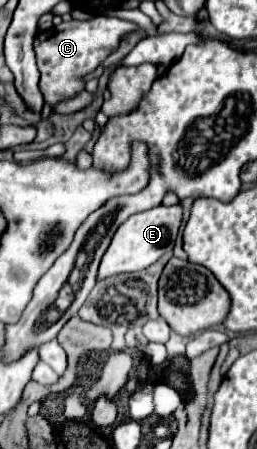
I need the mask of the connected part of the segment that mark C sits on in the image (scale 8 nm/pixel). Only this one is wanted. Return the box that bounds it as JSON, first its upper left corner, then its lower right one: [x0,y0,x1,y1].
[35,16,141,106]

